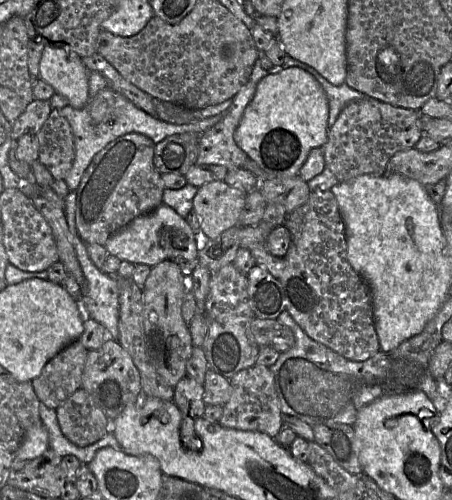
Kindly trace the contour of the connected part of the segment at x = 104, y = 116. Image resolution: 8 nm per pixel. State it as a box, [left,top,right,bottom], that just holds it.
[58,88,227,191]

